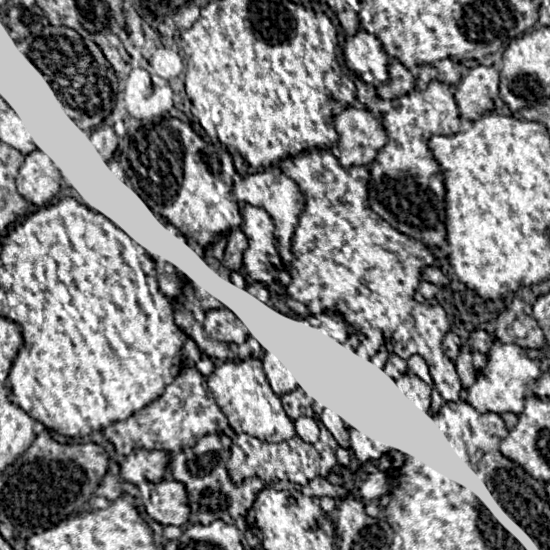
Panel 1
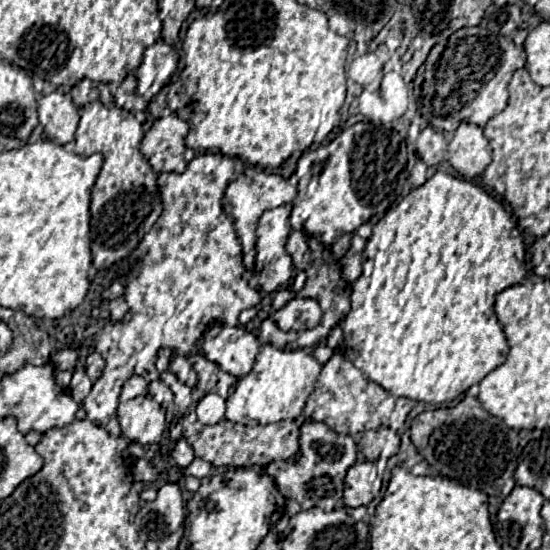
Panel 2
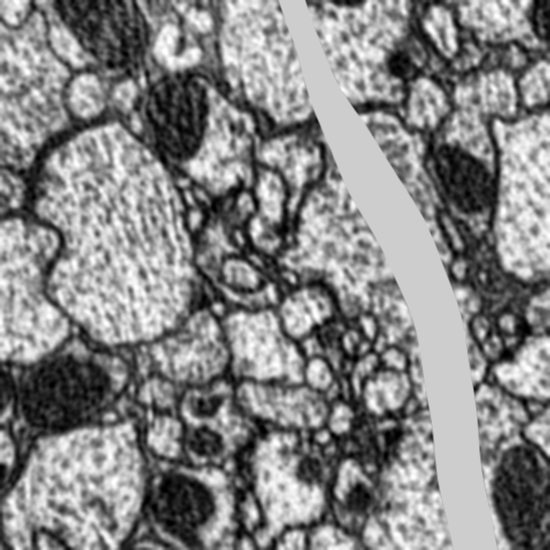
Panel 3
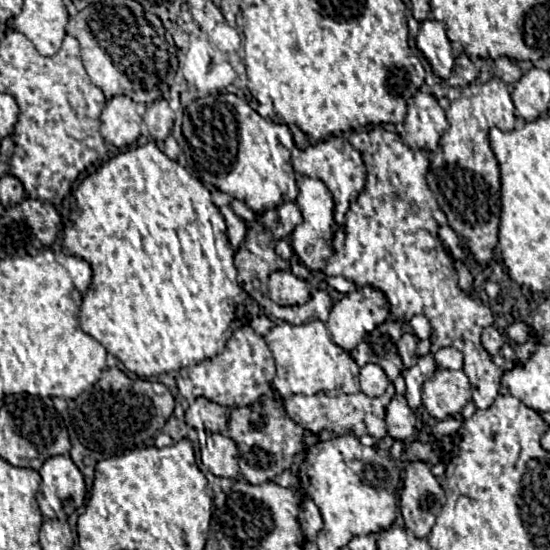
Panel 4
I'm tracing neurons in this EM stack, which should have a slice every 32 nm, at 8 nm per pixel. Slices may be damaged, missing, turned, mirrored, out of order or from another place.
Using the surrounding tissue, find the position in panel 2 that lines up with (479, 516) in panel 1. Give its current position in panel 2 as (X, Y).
(60, 521)

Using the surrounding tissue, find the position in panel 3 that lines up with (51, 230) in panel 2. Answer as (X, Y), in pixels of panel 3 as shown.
(531, 197)

